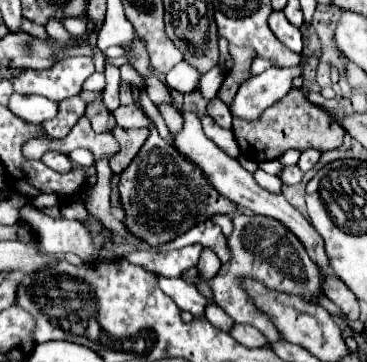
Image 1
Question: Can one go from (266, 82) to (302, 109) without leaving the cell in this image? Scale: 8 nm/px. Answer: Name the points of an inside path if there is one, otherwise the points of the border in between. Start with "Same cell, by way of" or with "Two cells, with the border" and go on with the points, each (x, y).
Two cells, with the border (233, 117), (247, 121), (256, 121), (264, 113), (264, 110), (273, 106), (278, 100), (281, 100), (293, 87)

